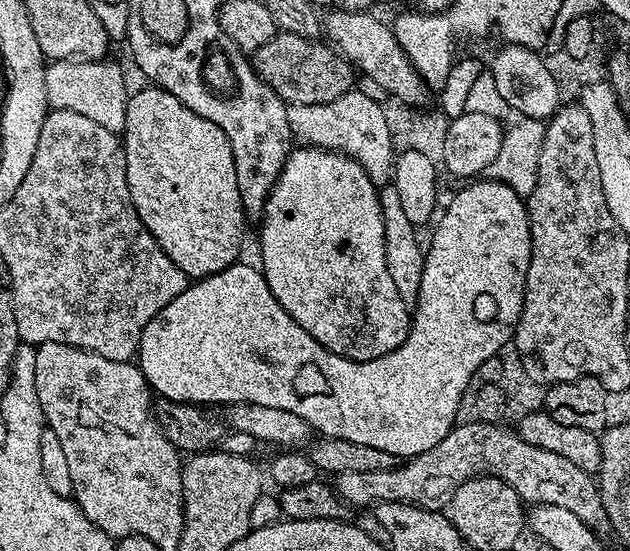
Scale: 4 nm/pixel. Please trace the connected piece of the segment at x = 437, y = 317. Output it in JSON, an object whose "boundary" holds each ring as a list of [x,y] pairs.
{"boundary":[[[476,179],[468,185],[465,189],[460,189],[452,197],[452,202],[443,209],[439,214],[438,220],[435,222],[436,230],[432,233],[432,242],[427,242],[426,252],[424,254],[424,270],[422,271],[422,287],[418,287],[418,299],[416,300],[414,306],[414,312],[410,317],[410,328],[406,339],[402,344],[399,345],[394,351],[390,351],[386,355],[382,355],[378,359],[370,359],[369,361],[351,361],[345,357],[339,357],[334,355],[326,347],[322,347],[322,343],[318,343],[308,334],[306,331],[302,331],[302,327],[298,327],[298,323],[294,323],[294,319],[290,319],[290,315],[286,315],[286,311],[278,303],[278,299],[274,299],[274,295],[270,291],[270,287],[266,283],[263,272],[255,264],[243,265],[243,263],[237,263],[226,267],[222,271],[218,271],[214,275],[209,277],[201,277],[199,279],[193,280],[189,284],[188,288],[182,291],[182,295],[178,295],[178,299],[170,299],[170,303],[166,303],[166,307],[162,307],[162,311],[158,311],[158,315],[154,315],[154,319],[150,319],[150,323],[146,323],[146,331],[142,331],[142,339],[140,340],[140,348],[138,350],[138,364],[142,375],[148,381],[148,387],[152,390],[153,394],[159,395],[165,401],[182,401],[185,405],[198,405],[201,407],[212,407],[208,405],[221,405],[221,407],[227,407],[230,405],[237,405],[245,401],[246,403],[258,403],[262,407],[279,407],[281,411],[290,411],[293,415],[302,415],[302,419],[306,419],[306,423],[310,428],[319,434],[320,437],[333,437],[334,439],[350,439],[350,443],[363,443],[370,447],[378,447],[378,451],[390,451],[390,455],[394,455],[397,459],[407,459],[418,455],[422,451],[430,451],[430,447],[434,447],[434,443],[442,443],[442,439],[446,439],[448,432],[452,430],[453,425],[457,424],[458,417],[456,417],[456,412],[460,409],[460,400],[465,397],[469,392],[468,384],[474,381],[476,372],[486,361],[490,359],[494,354],[499,354],[501,352],[503,345],[513,340],[514,334],[516,332],[516,324],[520,318],[520,312],[522,311],[522,303],[524,302],[524,284],[526,283],[526,271],[530,267],[530,255],[532,254],[532,232],[528,226],[528,206],[526,204],[525,198],[519,197],[518,194],[509,187],[509,185],[499,179],[493,179],[493,181],[484,181],[485,179]]]}

